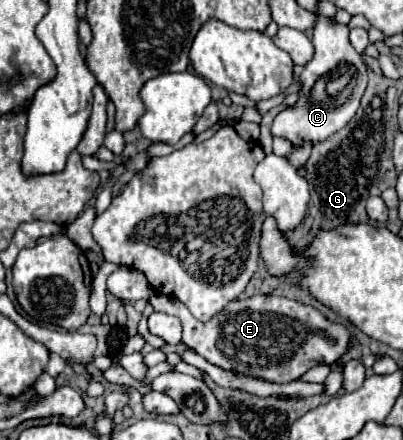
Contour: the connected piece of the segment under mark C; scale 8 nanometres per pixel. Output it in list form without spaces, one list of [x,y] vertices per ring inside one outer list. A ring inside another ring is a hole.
[[[318,17],[314,25],[312,45],[314,57],[298,77],[300,97],[296,105],[280,111],[272,123],[272,135],[282,135],[294,145],[316,145],[320,141],[326,141],[332,133],[344,129],[344,125],[348,125],[348,121],[352,121],[356,115],[368,83],[368,71],[362,55],[358,55],[348,41],[348,27],[330,23],[326,17]],[[320,81],[324,83],[324,89],[316,89]]]

